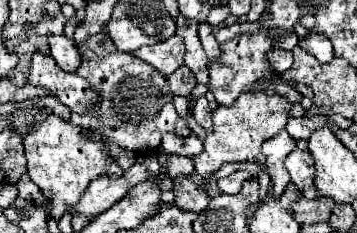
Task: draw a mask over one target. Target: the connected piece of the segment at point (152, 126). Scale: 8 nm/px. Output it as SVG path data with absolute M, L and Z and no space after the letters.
M105 34L89 36L85 48L81 48L83 62L77 74L85 76L91 90L99 96L99 102L87 110L87 114L73 114L75 126L81 126L95 136L103 136L107 140L117 142L125 150L133 150L139 154L155 152L161 144L163 134L175 132L179 136L189 134L185 118L181 118L173 106L173 94L169 92L167 80L143 60L123 54L111 46L111 40Z

